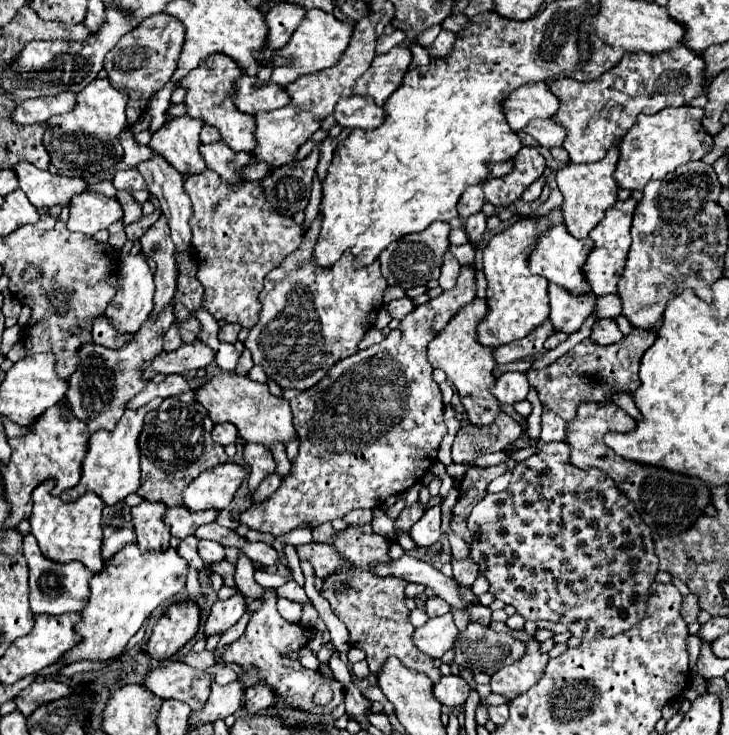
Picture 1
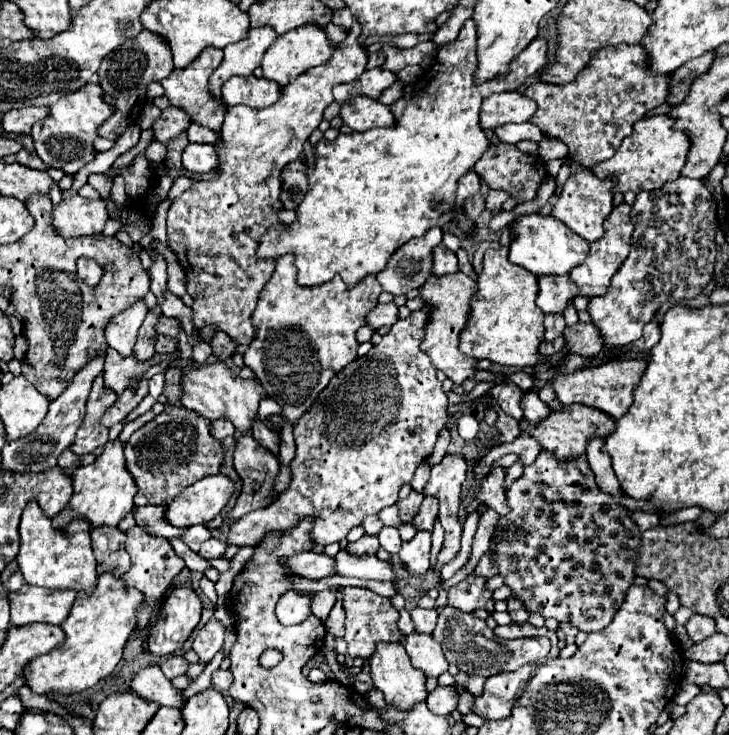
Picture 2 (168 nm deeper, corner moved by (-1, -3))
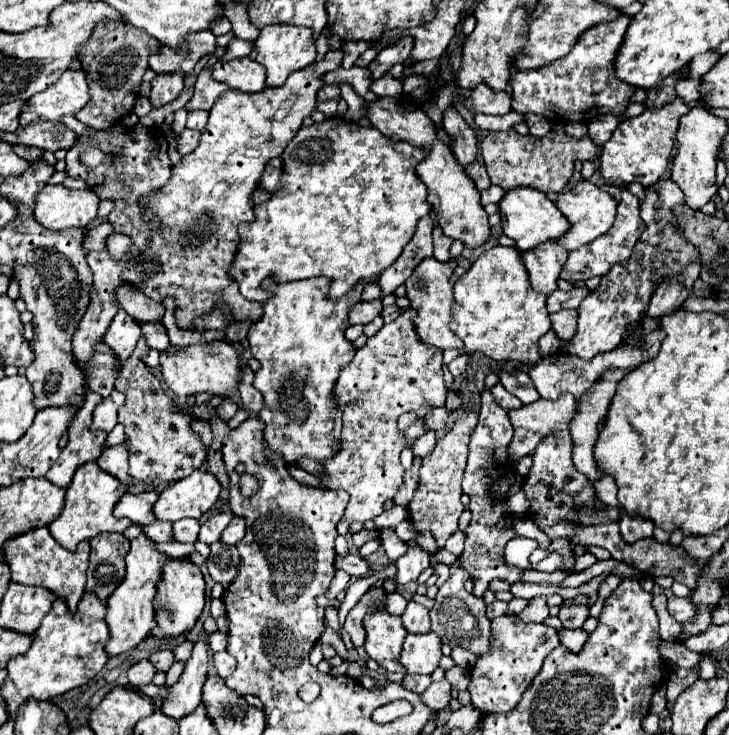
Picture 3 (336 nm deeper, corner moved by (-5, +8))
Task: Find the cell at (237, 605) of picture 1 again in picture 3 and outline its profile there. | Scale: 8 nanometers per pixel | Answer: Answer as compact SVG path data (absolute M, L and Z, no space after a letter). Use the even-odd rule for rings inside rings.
M207 631L201 633L199 641L193 647L191 659L185 663L185 671L177 685L171 687L171 695L163 701L161 711L169 717L183 717L191 713L201 701L201 689L207 677L207 651L209 651L209 635Z

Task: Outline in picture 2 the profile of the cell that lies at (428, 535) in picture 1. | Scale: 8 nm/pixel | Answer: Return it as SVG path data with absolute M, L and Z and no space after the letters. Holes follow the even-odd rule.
M417 532L409 542L403 542L399 550L401 564L407 566L409 576L423 576L429 570L429 550L431 550L431 532Z

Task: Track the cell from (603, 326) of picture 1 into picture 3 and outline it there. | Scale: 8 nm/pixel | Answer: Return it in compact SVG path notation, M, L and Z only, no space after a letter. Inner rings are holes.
M557 311L551 315L551 327L559 335L559 339L573 337L577 331L577 311Z

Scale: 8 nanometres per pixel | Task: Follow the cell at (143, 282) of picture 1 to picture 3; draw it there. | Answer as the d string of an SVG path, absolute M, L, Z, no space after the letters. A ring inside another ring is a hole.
M119 311L103 341L117 353L121 361L125 361L133 353L139 337L141 337L141 325L137 325L137 321L133 321L133 317L129 317L127 313Z

